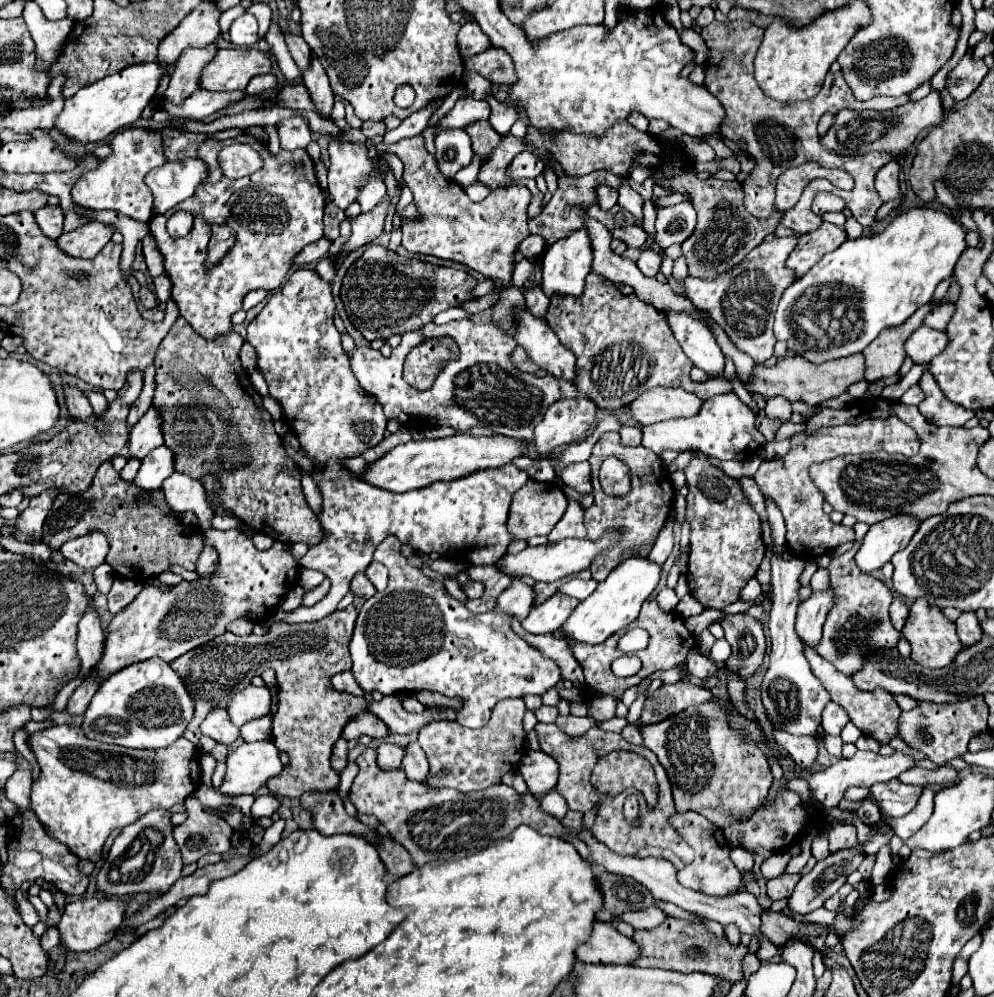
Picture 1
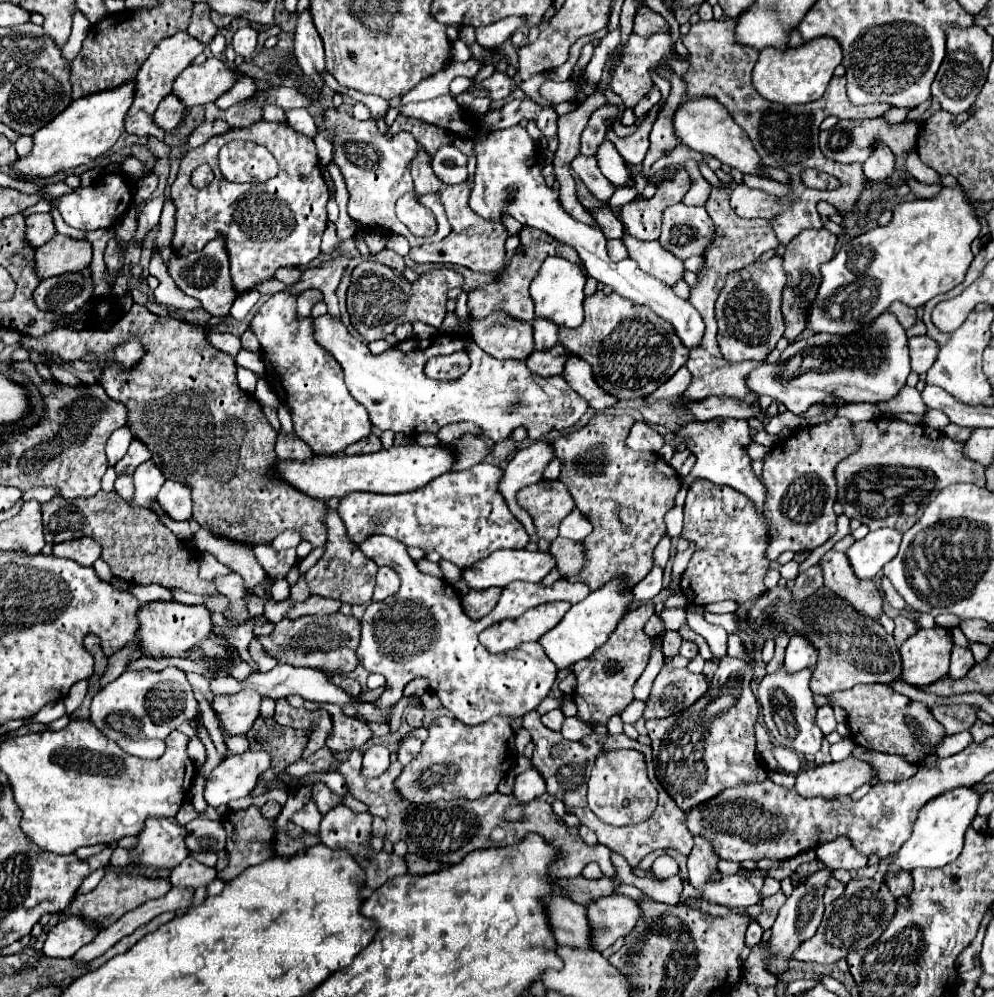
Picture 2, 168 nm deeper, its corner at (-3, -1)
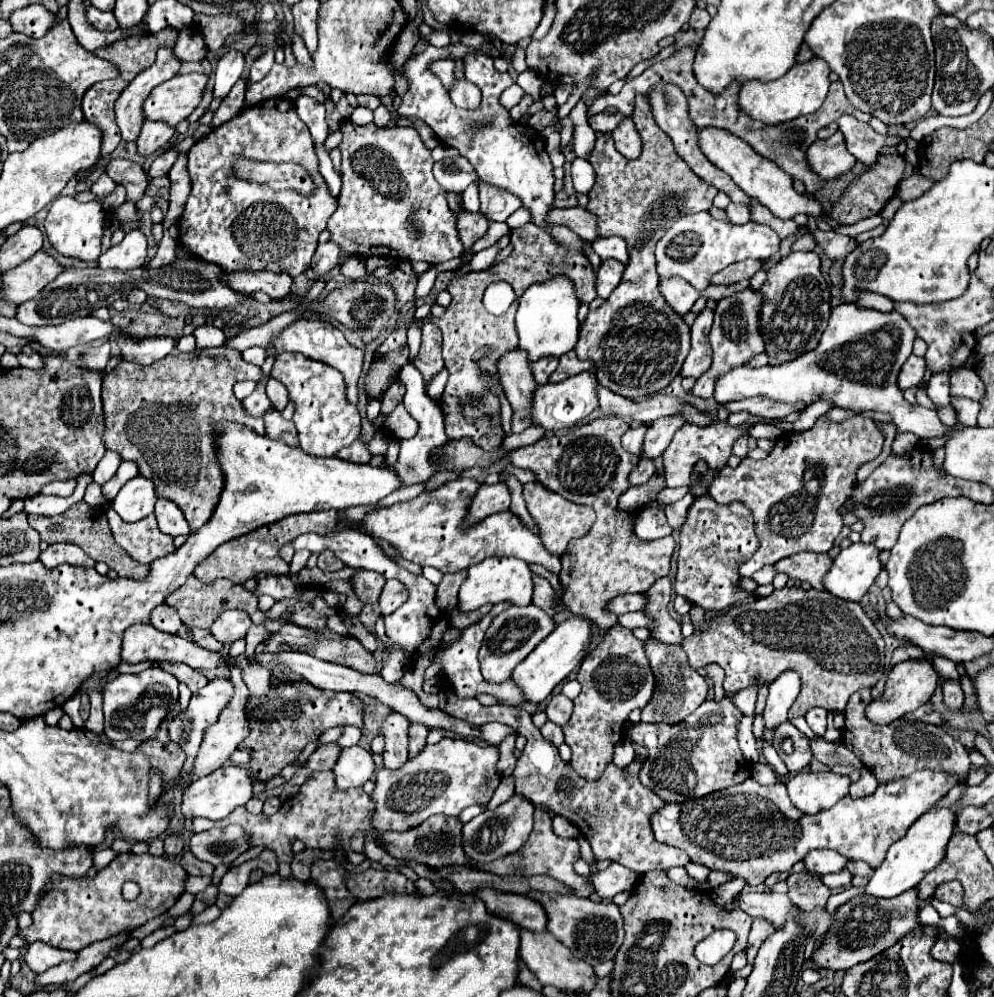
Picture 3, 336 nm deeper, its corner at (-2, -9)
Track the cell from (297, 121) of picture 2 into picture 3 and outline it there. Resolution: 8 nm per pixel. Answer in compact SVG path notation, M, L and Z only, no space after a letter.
M269 49L252 64L249 80L258 82L263 79L271 70L274 63L274 51Z

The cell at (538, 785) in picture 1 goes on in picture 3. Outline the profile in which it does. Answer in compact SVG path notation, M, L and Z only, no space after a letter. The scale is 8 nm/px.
M514 794L510 800L500 804L494 812L484 810L476 818L464 824L462 834L464 834L464 850L466 854L476 860L476 862L492 862L504 854L510 854L518 850L530 836L532 832L532 814L534 814L534 804L530 804L524 796Z

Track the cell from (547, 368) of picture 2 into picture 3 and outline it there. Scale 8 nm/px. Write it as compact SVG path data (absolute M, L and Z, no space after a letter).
M570 350L570 352L566 352L566 354L560 356L558 368L550 374L550 382L562 382L562 380L566 380L566 378L570 378L570 376L576 376L576 374L584 372L584 370L590 370L592 366L594 366L594 364L588 362L588 360L584 360L584 362L578 360L576 352Z

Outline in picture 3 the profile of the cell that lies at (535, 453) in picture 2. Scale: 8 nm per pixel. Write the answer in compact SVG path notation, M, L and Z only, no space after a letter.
M504 482L498 484L482 484L482 490L478 490L478 494L474 496L474 502L470 504L470 514L468 514L468 524L474 524L490 514L496 512L504 512L510 508L510 488Z

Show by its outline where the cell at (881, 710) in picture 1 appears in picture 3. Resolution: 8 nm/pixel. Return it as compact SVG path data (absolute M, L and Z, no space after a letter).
M864 688L851 695L848 706L844 710L846 724L842 732L842 744L850 746L854 754L864 762L864 766L874 772L878 782L888 782L896 778L910 776L916 770L944 770L966 774L970 768L970 758L966 748L954 740L942 726L916 722L910 718L898 718L886 726L878 726L866 718L864 710L872 702L870 688Z

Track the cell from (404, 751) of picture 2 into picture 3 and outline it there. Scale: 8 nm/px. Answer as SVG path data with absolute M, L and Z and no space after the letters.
M394 712L382 724L382 734L386 738L384 746L384 766L394 770L408 762L408 726L406 716Z

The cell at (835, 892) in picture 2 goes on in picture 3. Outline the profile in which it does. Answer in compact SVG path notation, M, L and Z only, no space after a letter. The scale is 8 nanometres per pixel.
M806 872L790 874L786 884L788 884L790 900L802 910L826 908L826 902L832 896L832 890L820 878L812 878Z

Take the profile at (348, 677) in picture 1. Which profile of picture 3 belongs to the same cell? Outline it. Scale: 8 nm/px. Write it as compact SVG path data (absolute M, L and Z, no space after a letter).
M308 682L298 684L280 684L278 690L270 690L266 696L250 696L248 702L248 720L250 736L240 744L240 750L246 748L250 754L250 770L260 782L268 782L284 766L296 762L304 746L316 740L324 730L352 724L362 728L362 702L354 694L322 690Z

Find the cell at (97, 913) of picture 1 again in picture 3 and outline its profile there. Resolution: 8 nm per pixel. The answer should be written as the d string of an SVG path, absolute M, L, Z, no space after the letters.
M32 942L26 946L26 954L24 954L24 960L28 962L28 966L34 970L34 972L44 972L64 960L76 960L76 952L70 952L70 950L62 950L62 948L54 948L50 944L44 944L44 942Z

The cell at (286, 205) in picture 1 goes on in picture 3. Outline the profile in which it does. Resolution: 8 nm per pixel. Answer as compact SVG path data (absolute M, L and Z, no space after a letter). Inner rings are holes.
M272 98L270 102L260 102L254 108L246 108L226 124L214 128L204 140L196 142L188 150L188 172L192 178L192 192L188 196L186 208L178 220L178 242L188 248L188 252L200 260L218 264L224 272L288 272L298 276L310 268L310 260L318 246L318 236L326 228L328 218L336 210L336 200L330 196L326 182L318 172L318 156L314 142L306 124L294 114L294 106L286 98ZM234 154L246 154L254 160L272 162L292 162L308 170L314 180L314 190L304 196L296 190L272 190L254 182L244 182L232 176Z

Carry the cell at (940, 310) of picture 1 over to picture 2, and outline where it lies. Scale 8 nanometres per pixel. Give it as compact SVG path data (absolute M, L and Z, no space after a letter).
M893 302L891 304L891 312L901 320L901 324L905 328L911 328L915 324L915 310L909 308L909 306L905 306L903 302Z

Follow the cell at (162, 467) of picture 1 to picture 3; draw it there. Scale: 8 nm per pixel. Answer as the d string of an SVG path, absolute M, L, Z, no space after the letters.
M136 476L122 486L118 496L112 500L112 508L124 522L136 522L154 514L156 504L154 482L144 476Z

